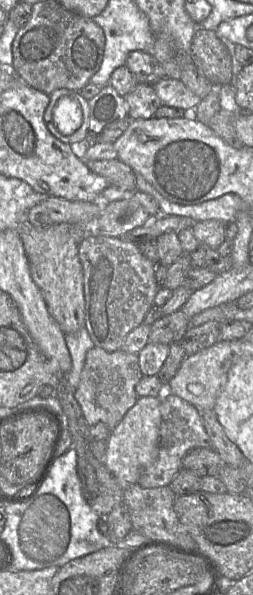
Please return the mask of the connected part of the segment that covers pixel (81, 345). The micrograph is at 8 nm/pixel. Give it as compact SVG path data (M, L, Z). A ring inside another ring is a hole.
M85 326L75 332L65 334L65 341L71 356L71 368L66 374L66 381L75 389L80 381L86 353L95 345Z

